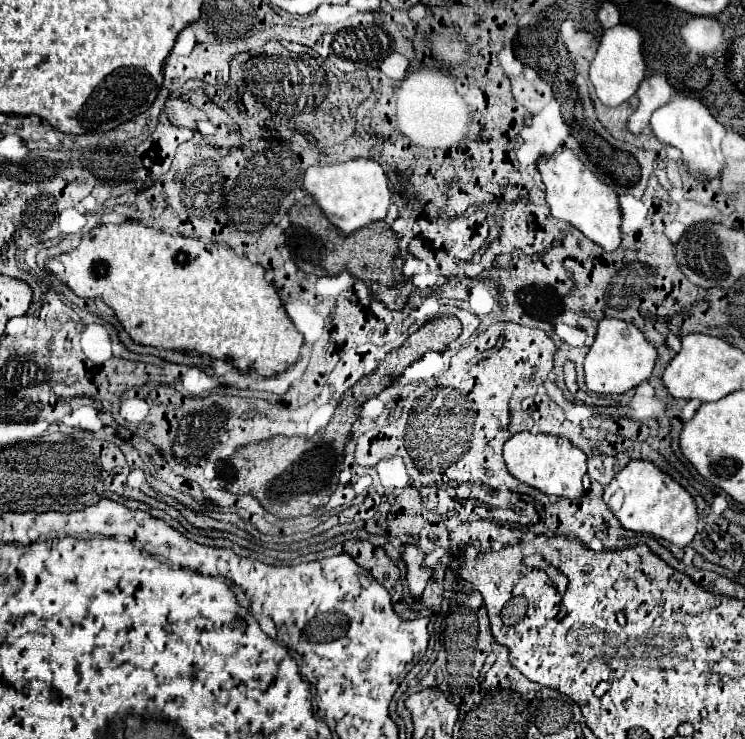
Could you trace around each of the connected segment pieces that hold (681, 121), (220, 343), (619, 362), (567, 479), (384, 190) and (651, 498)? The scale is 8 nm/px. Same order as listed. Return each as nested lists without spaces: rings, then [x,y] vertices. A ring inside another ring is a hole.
[[[675,92],[665,106],[653,112],[649,126],[663,144],[671,144],[683,152],[685,164],[697,178],[713,178],[721,174],[725,162],[719,144],[725,136],[725,128],[709,114],[709,110],[699,100],[689,98],[683,92]]]
[[[127,220],[93,228],[75,250],[51,258],[47,268],[77,296],[101,296],[139,344],[165,350],[195,350],[211,358],[235,362],[241,372],[253,368],[261,376],[283,372],[299,360],[303,334],[293,326],[275,288],[265,280],[265,268],[251,264],[245,256],[237,256],[233,248],[219,244],[207,246],[199,238],[171,236],[139,220]]]
[[[603,318],[597,328],[595,342],[585,356],[585,384],[591,392],[623,394],[649,380],[657,360],[657,350],[645,340],[643,332],[625,320]]]
[[[527,430],[517,432],[515,436],[511,436],[505,442],[503,458],[505,458],[509,472],[517,480],[521,480],[549,496],[577,498],[583,492],[581,478],[587,472],[587,454],[581,448],[577,448],[575,444],[571,444],[571,440],[567,440],[567,438],[559,438],[559,436],[551,436],[551,434],[543,434],[543,432],[533,434]]]
[[[353,158],[341,164],[311,166],[303,176],[303,188],[315,198],[325,216],[347,234],[371,222],[383,220],[391,204],[391,190],[387,186],[385,170],[371,158]]]
[[[631,460],[613,480],[605,486],[603,500],[611,504],[615,492],[623,494],[621,504],[613,510],[619,522],[633,532],[653,534],[655,538],[669,540],[677,548],[685,548],[697,534],[697,508],[691,494],[667,472],[657,468],[651,460]]]

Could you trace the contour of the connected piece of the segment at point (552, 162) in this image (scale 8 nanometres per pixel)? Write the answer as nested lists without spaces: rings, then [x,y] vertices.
[[[563,150],[561,154],[545,156],[537,164],[545,192],[547,192],[547,204],[551,206],[551,214],[559,220],[565,220],[573,224],[577,230],[581,230],[589,240],[597,242],[603,250],[613,252],[619,242],[619,222],[621,222],[621,210],[617,202],[617,194],[611,186],[607,186],[597,174],[593,174],[573,150]]]

